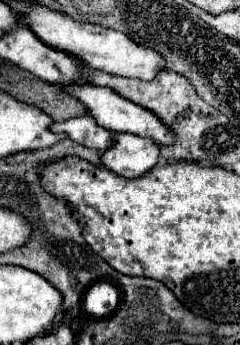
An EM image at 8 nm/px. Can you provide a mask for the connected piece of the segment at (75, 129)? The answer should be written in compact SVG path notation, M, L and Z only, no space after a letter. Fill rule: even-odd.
M80 115L80 117L72 117L60 123L52 123L50 129L54 133L62 133L66 137L70 137L72 141L96 149L98 153L102 153L108 145L110 145L110 135L108 131L104 131L102 127L96 127L96 123L92 123L90 115Z

